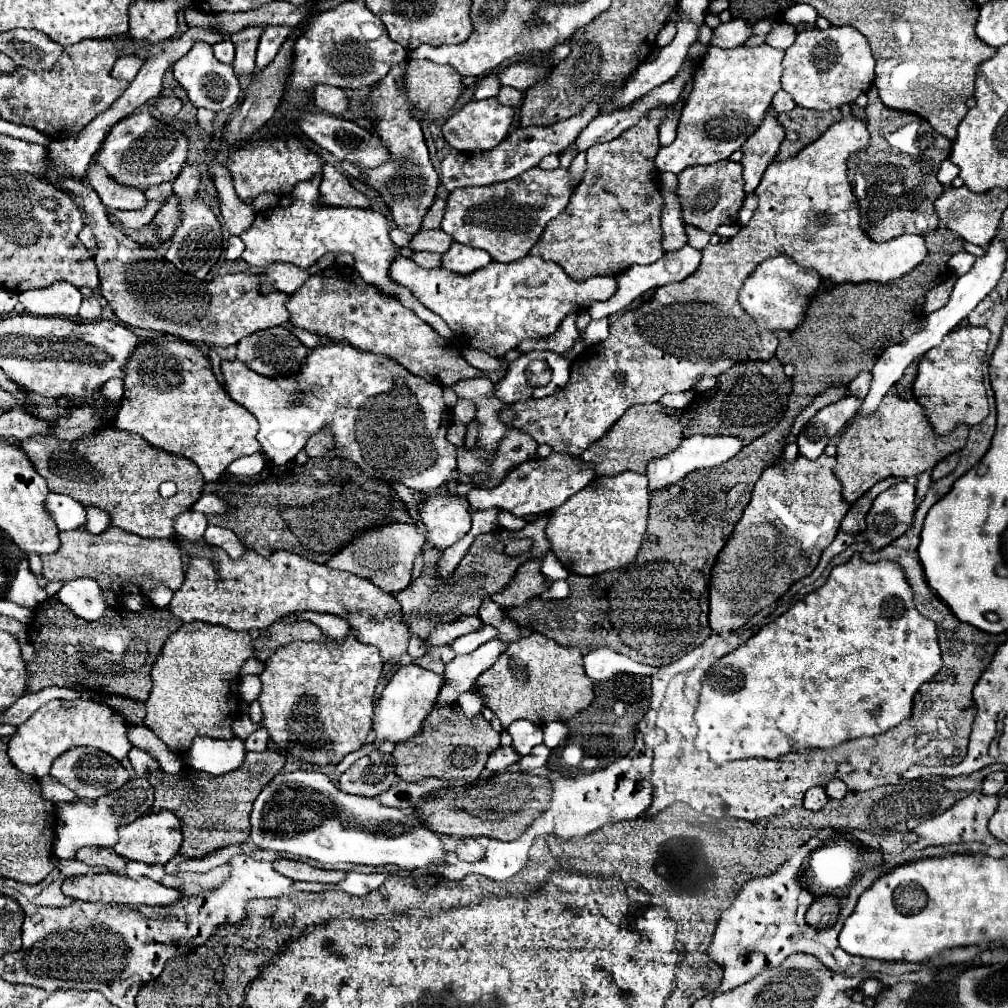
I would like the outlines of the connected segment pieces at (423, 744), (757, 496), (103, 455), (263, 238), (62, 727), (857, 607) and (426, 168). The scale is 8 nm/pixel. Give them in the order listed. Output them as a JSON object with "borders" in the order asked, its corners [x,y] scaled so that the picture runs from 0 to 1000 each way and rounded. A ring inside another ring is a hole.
{"borders":[[[[454,698],[435,700],[421,714],[419,726],[403,736],[393,738],[389,750],[393,752],[393,768],[403,776],[415,776],[419,772],[431,770],[438,774],[472,774],[482,760],[486,746],[496,740],[496,728],[486,720],[486,716],[472,708],[464,712]]],[[[817,450],[815,454],[812,454],[812,456],[802,456],[802,454],[798,454],[798,452],[792,452],[788,458],[772,458],[772,460],[768,460],[768,462],[762,462],[762,464],[756,468],[756,472],[752,474],[752,478],[750,478],[750,482],[748,482],[748,486],[746,486],[744,500],[740,502],[740,506],[738,506],[734,518],[730,520],[730,524],[728,524],[724,536],[720,538],[720,542],[716,544],[716,548],[712,550],[710,560],[708,560],[708,563],[706,563],[706,575],[704,575],[704,611],[702,611],[706,627],[710,627],[710,629],[712,629],[712,627],[728,627],[728,625],[736,623],[750,607],[754,607],[756,603],[768,599],[788,577],[792,577],[794,573],[800,573],[800,571],[804,571],[804,569],[808,567],[808,563],[810,563],[810,560],[812,560],[812,556],[813,556],[815,546],[825,540],[825,536],[827,536],[829,530],[831,530],[833,518],[835,518],[835,514],[839,512],[839,508],[841,508],[841,504],[843,504],[843,502],[837,498],[837,494],[835,494],[835,482],[833,482],[831,474],[829,474],[827,468],[825,468],[827,460],[829,460],[829,456],[823,454],[823,452],[819,452],[819,450]]],[[[105,423],[103,427],[93,429],[93,433],[87,433],[85,437],[71,437],[71,438],[58,437],[58,433],[30,433],[30,437],[20,438],[20,446],[30,454],[36,468],[42,474],[46,474],[50,488],[67,490],[73,496],[81,498],[83,502],[97,502],[109,510],[111,522],[117,522],[125,528],[143,534],[171,534],[173,512],[188,506],[188,502],[200,492],[202,474],[192,458],[173,452],[169,448],[161,448],[159,444],[153,444],[149,438],[141,437],[137,431],[125,427]],[[165,476],[171,476],[177,482],[177,488],[171,494],[161,494],[157,488],[157,482]]],[[[319,173],[304,181],[296,181],[294,187],[288,188],[288,192],[284,192],[290,198],[288,204],[274,204],[256,210],[252,222],[238,232],[238,238],[244,244],[240,256],[248,264],[256,266],[264,266],[270,260],[288,260],[296,266],[308,266],[323,250],[331,252],[345,250],[351,254],[353,268],[365,282],[371,282],[377,290],[395,296],[403,306],[413,310],[413,313],[417,315],[423,313],[427,308],[419,304],[415,298],[411,298],[405,286],[399,286],[397,282],[391,282],[391,278],[387,278],[387,258],[391,258],[391,254],[397,254],[397,244],[393,244],[387,238],[385,216],[373,208],[319,202],[317,181]]],[[[52,694],[40,700],[22,720],[18,720],[16,728],[8,736],[8,750],[12,758],[22,764],[24,768],[42,772],[50,766],[54,752],[62,746],[75,742],[75,740],[93,740],[115,754],[123,754],[131,742],[125,732],[127,716],[123,710],[115,708],[105,698],[95,698],[91,694]]],[[[847,550],[839,560],[833,560],[825,563],[819,579],[804,589],[800,589],[798,595],[790,597],[780,609],[776,609],[772,615],[760,619],[752,629],[748,629],[740,639],[732,641],[728,647],[720,649],[712,657],[704,661],[696,675],[694,685],[694,698],[690,702],[688,714],[692,718],[692,730],[690,730],[690,742],[704,748],[704,754],[710,758],[718,758],[722,754],[734,754],[734,752],[772,752],[782,746],[792,746],[800,742],[823,742],[839,734],[855,732],[855,730],[869,730],[877,728],[879,724],[891,720],[895,714],[903,712],[905,704],[905,692],[913,679],[921,677],[931,669],[935,663],[935,647],[931,641],[929,631],[929,619],[923,613],[917,613],[905,595],[905,585],[897,573],[897,567],[887,558],[869,558],[861,560],[853,554],[853,550]]],[[[391,65],[385,75],[369,89],[367,99],[363,101],[367,109],[367,117],[371,121],[371,131],[379,137],[379,141],[389,151],[389,159],[373,169],[361,171],[363,181],[377,190],[381,200],[387,204],[391,220],[401,230],[407,230],[407,224],[417,224],[421,212],[431,200],[435,188],[435,173],[425,157],[425,147],[419,135],[417,119],[411,113],[411,107],[405,103],[403,95],[395,89],[395,77],[399,77],[401,65]]]]}

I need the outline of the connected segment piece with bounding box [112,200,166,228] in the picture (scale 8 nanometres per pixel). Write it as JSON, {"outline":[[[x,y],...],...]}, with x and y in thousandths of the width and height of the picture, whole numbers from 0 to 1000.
{"outline":[[[147,198],[143,206],[139,208],[131,208],[131,210],[123,210],[123,208],[113,208],[111,212],[115,214],[115,218],[123,224],[123,226],[139,226],[143,222],[147,222],[155,210],[163,204],[165,198]]]}

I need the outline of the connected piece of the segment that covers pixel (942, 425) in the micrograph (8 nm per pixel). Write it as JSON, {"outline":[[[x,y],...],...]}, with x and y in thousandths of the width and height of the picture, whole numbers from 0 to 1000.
{"outline":[[[958,323],[937,333],[935,341],[927,343],[913,355],[911,373],[907,379],[907,393],[919,405],[929,431],[940,431],[950,419],[972,421],[980,413],[980,395],[974,379],[974,357],[982,329],[978,325]]]}

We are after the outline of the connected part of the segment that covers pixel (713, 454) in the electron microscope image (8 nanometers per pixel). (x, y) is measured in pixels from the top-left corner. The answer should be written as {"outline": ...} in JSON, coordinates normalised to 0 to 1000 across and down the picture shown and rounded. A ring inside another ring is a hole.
{"outline":[[[685,433],[685,435],[679,435],[677,440],[673,444],[669,444],[669,448],[663,448],[661,452],[647,456],[647,460],[641,464],[641,472],[645,476],[645,488],[649,488],[653,484],[661,484],[688,466],[718,460],[720,456],[730,452],[734,448],[734,444],[736,444],[736,438],[726,433]]]}

